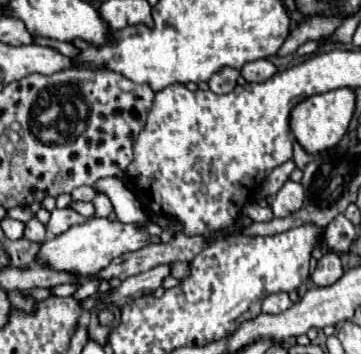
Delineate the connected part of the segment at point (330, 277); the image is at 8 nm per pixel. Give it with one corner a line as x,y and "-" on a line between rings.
324,254
320,260
318,260
318,266
316,270
312,272
312,282
316,286
330,286
334,284
340,276
344,274
342,270
342,264
340,264
340,258
336,254

